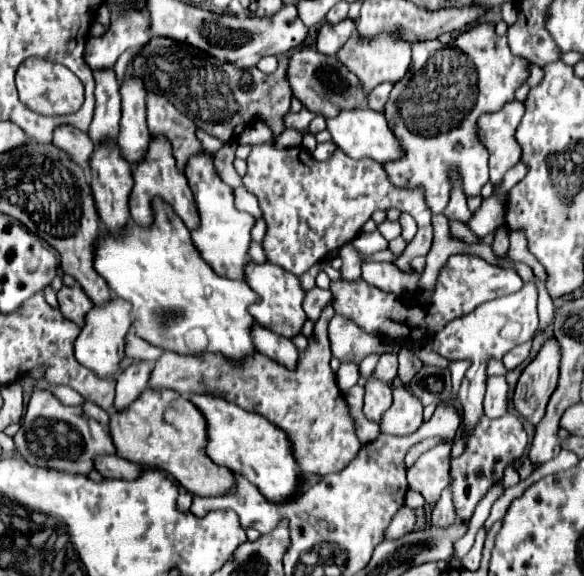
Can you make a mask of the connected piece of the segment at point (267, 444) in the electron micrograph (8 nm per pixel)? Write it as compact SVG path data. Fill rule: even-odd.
M190 394L190 400L206 420L206 454L214 464L248 478L270 502L284 502L294 494L300 482L300 470L290 452L290 442L280 428L260 414L246 412L216 396Z

